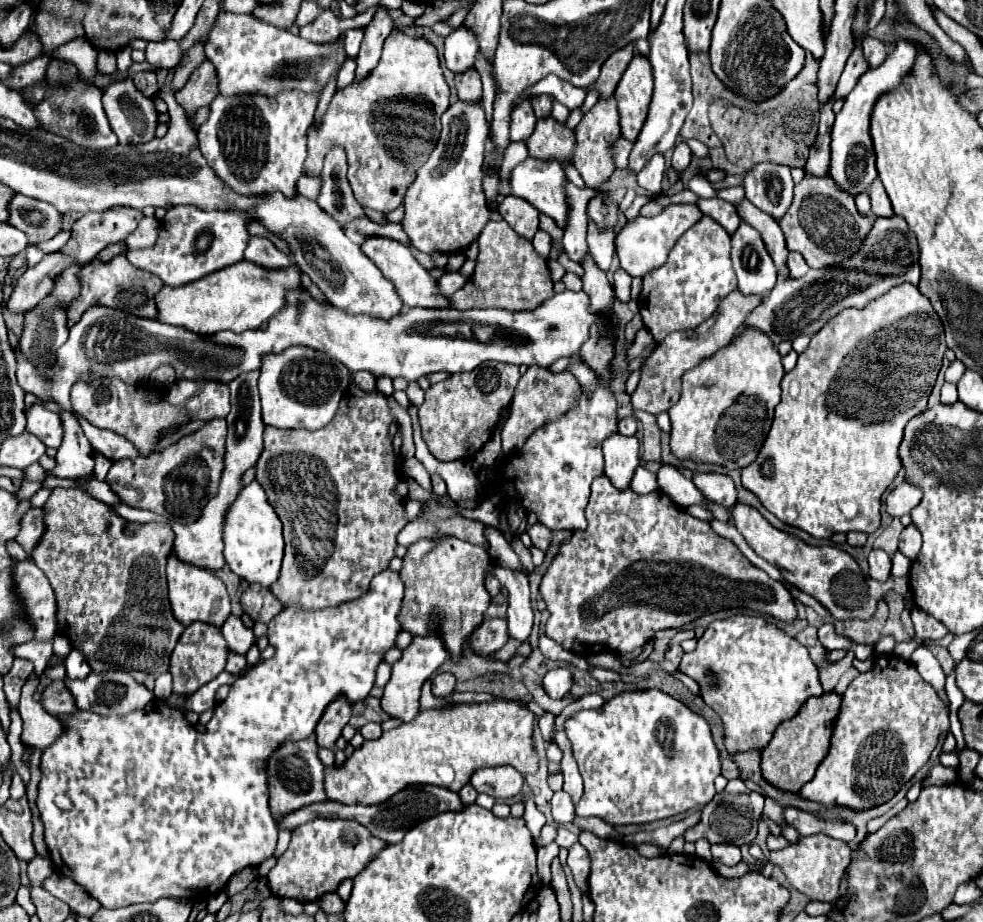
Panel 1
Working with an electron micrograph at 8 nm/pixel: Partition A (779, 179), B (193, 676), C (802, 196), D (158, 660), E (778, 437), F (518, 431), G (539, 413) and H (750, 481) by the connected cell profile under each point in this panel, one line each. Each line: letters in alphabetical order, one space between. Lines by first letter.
A
B
C
D
E H
F G

